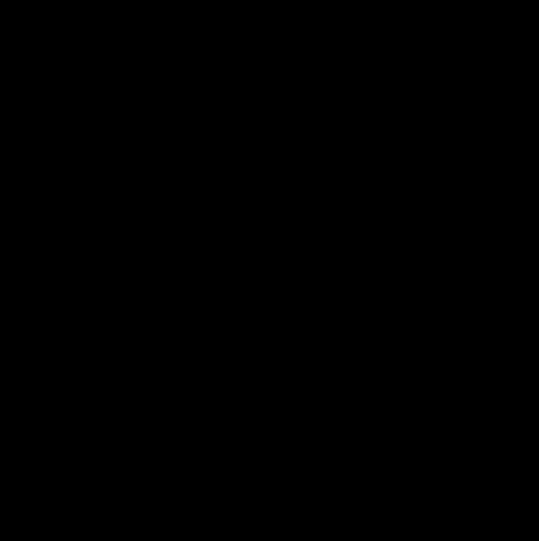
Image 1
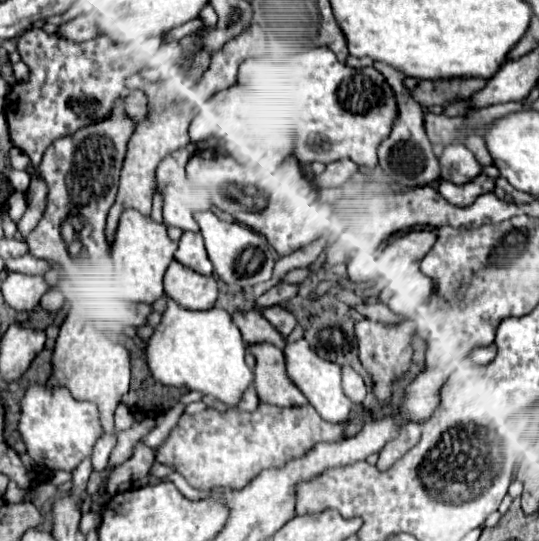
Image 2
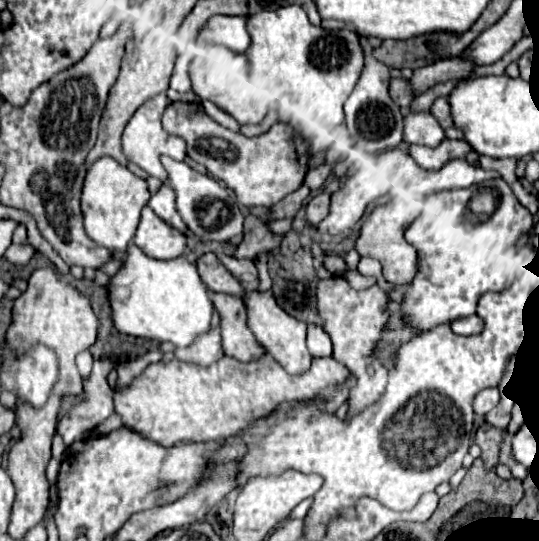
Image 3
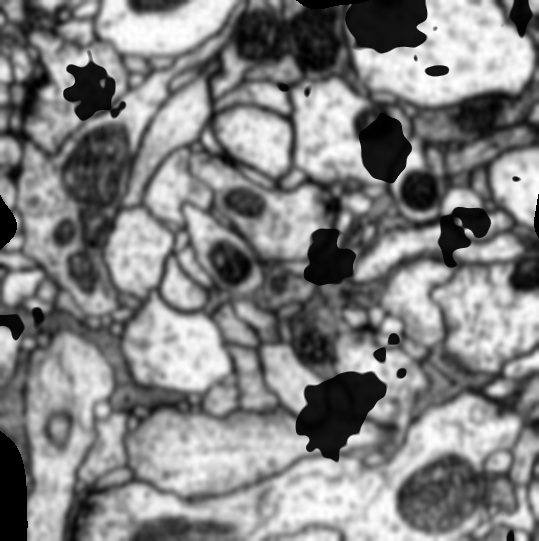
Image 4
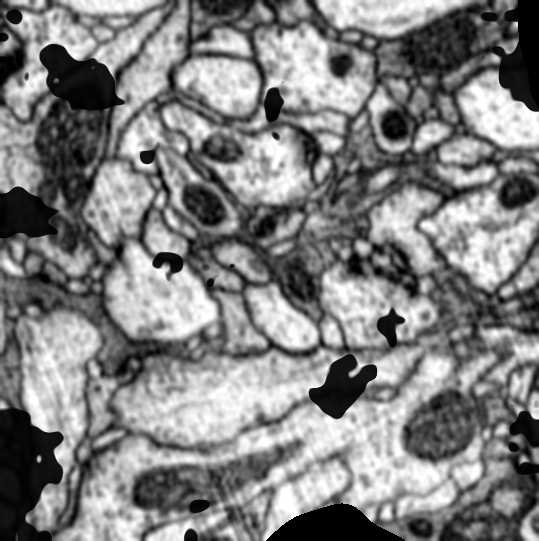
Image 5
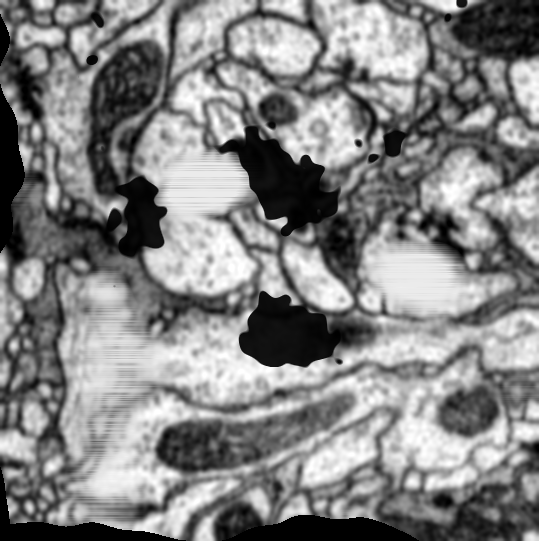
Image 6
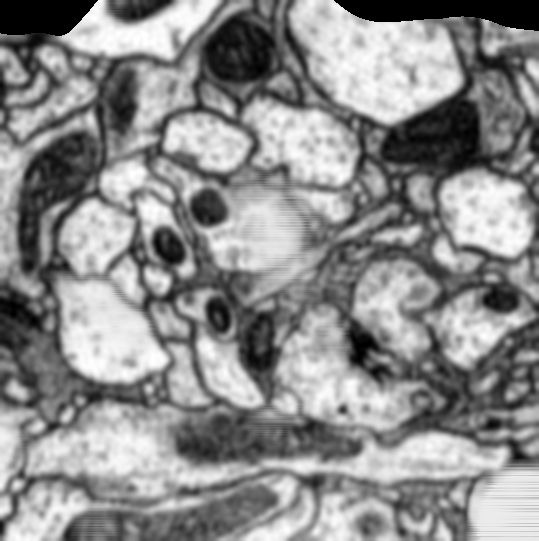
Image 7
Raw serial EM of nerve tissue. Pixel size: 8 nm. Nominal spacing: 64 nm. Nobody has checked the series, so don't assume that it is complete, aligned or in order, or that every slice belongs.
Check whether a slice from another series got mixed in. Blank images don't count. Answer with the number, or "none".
none

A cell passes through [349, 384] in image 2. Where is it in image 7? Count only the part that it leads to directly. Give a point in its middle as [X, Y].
[285, 403]

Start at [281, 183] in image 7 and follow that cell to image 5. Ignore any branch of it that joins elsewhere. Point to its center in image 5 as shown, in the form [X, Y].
[261, 121]

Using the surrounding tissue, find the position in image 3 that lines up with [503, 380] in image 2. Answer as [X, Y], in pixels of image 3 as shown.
[481, 355]

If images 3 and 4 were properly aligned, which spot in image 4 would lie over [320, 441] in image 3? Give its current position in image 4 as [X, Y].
[338, 500]

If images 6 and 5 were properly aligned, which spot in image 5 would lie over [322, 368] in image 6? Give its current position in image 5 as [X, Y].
[287, 399]

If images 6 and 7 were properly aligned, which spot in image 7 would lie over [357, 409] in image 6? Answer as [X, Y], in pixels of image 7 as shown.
[263, 514]

